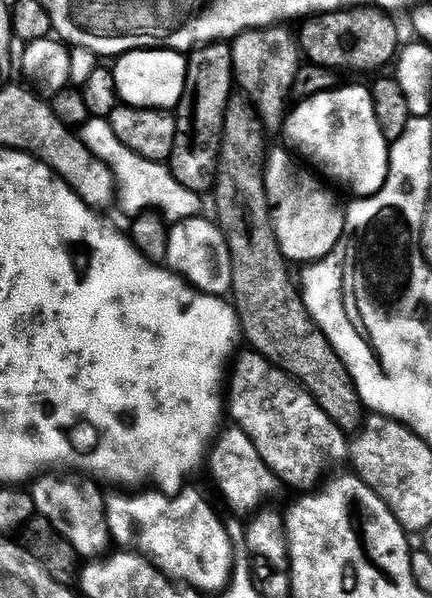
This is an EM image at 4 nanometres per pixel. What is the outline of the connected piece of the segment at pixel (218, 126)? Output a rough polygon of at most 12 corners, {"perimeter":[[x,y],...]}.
{"perimeter":[[228,42],[188,56],[192,121],[178,140],[200,170],[220,159],[234,95]]}

